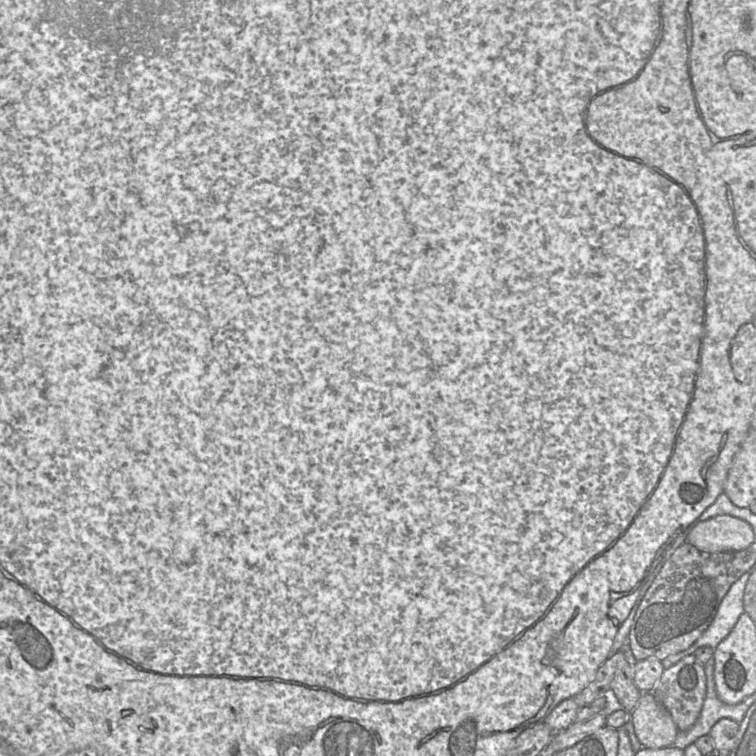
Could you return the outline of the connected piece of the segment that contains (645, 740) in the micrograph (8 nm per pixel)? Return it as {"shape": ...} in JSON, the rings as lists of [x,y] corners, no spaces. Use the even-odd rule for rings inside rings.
{"shape":[[[642,693],[631,712],[634,732],[642,747],[661,749],[673,745],[679,730],[670,713],[653,693]]]}

